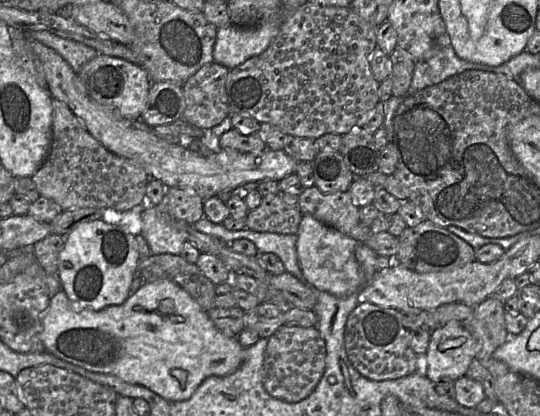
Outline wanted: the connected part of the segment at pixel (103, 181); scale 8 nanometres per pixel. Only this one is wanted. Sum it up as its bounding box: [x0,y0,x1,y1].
[31,99,150,211]

